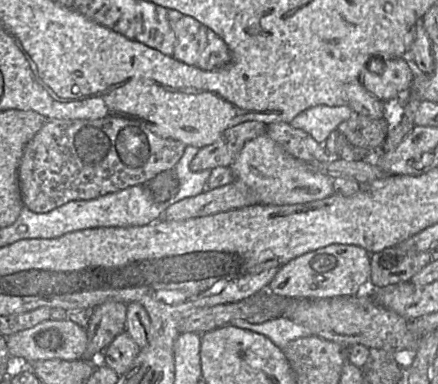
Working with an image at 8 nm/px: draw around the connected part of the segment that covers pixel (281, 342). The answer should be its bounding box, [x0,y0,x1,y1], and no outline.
[229,318,313,350]

